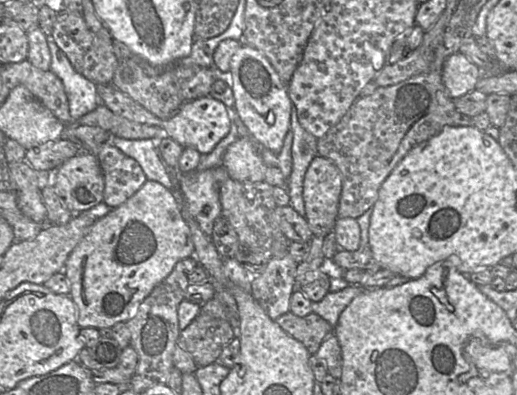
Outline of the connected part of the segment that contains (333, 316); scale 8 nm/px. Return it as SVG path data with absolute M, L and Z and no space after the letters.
M349 285L344 289L341 289L337 292L328 292L321 301L312 302L311 310L313 313L318 314L323 319L325 319L332 327L337 324L340 314L342 311L350 304L350 302L358 295L365 293L369 288L380 288L380 287L363 287L361 285Z

